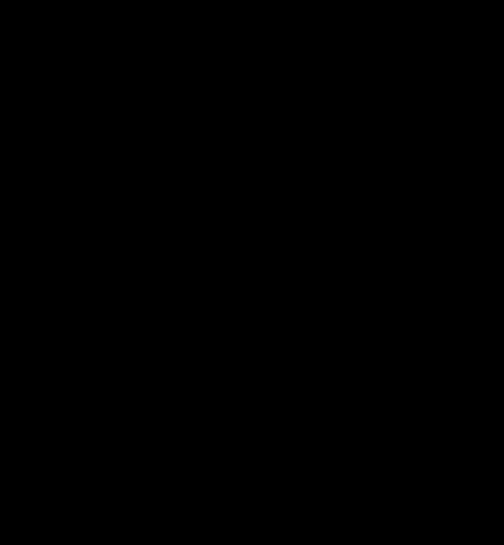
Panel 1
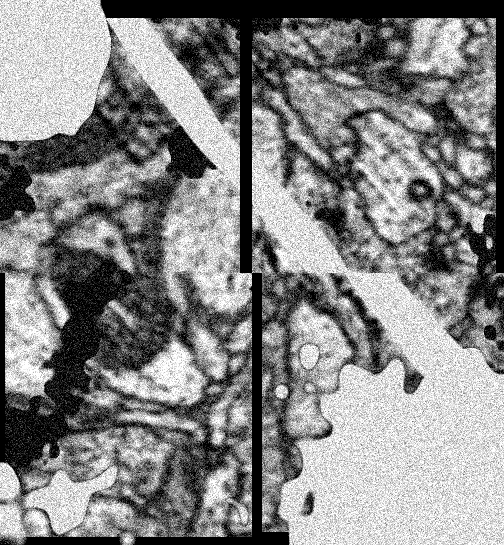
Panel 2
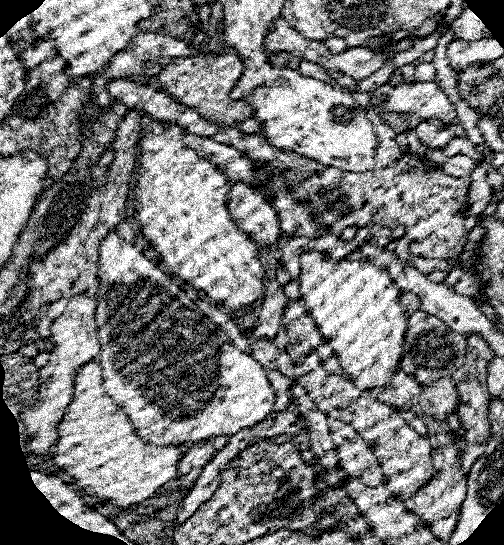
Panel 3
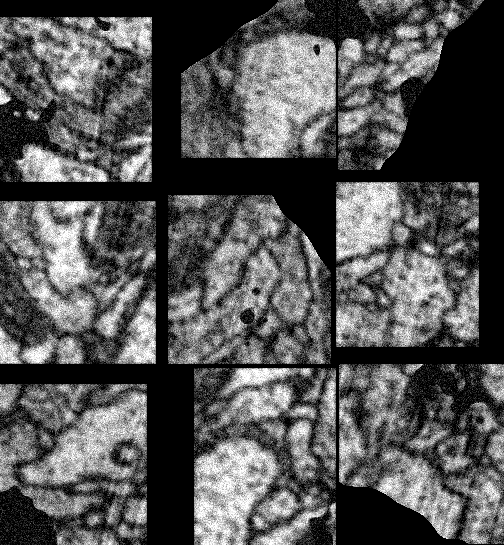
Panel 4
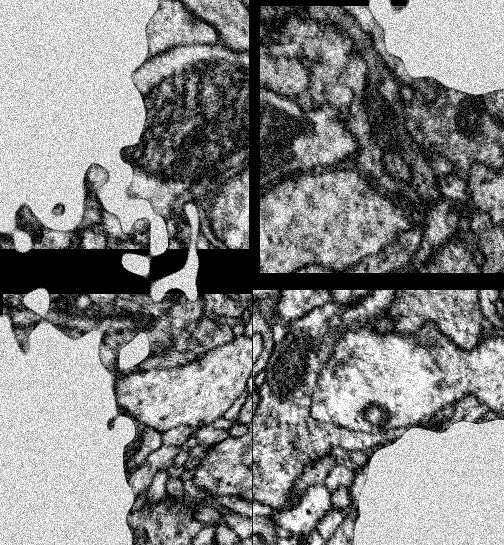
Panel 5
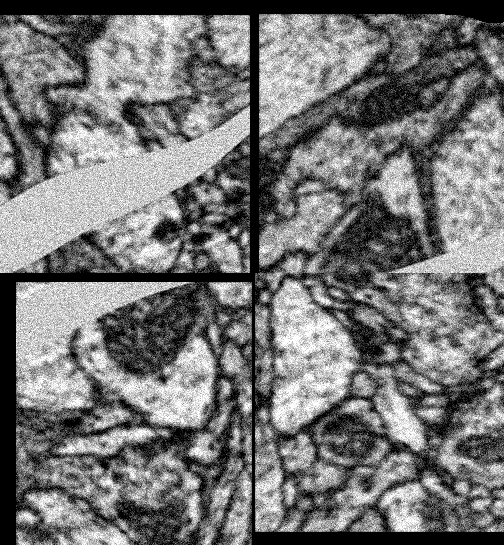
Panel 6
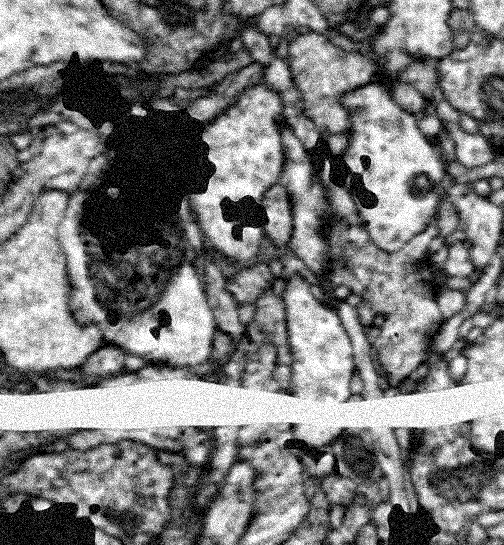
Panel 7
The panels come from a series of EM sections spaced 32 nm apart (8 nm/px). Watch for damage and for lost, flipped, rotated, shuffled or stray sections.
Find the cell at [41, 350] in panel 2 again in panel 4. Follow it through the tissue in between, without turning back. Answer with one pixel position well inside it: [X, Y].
[296, 76]

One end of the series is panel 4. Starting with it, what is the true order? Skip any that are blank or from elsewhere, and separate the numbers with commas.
4, 2, 7, 3, 6, 5

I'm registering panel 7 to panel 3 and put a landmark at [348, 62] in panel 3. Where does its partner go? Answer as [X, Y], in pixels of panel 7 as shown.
[465, 142]

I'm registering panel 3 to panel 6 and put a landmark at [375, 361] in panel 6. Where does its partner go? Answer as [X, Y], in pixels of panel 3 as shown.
[402, 273]

